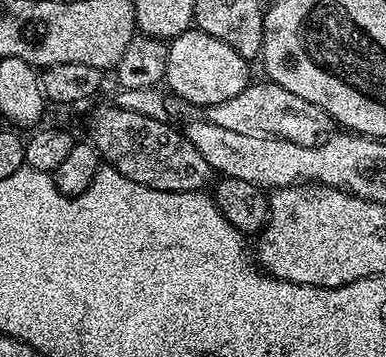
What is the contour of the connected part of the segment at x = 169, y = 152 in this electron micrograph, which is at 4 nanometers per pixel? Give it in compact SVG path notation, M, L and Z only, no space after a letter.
M108 103L99 106L89 119L89 141L99 152L100 158L110 167L141 186L153 190L169 191L170 193L193 193L206 190L207 184L213 178L213 171L201 151L197 151L193 143L189 143L186 136L173 128L170 122L151 119L135 111L125 111L123 108Z

